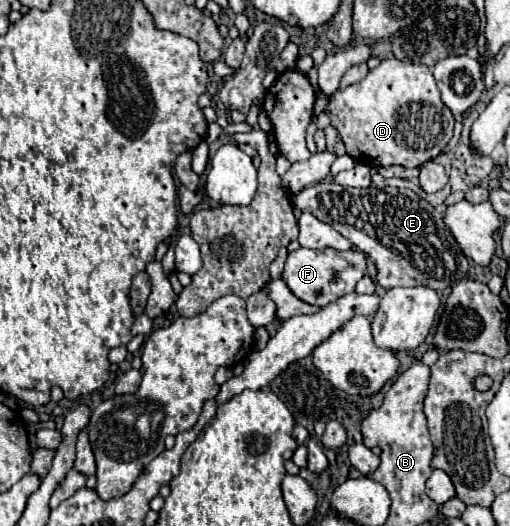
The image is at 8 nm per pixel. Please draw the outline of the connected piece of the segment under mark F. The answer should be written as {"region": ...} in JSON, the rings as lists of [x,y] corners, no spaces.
{"region":[[[296,249],[288,255],[284,271],[282,271],[282,279],[288,285],[288,289],[302,299],[308,305],[316,305],[316,307],[326,307],[328,303],[332,303],[334,299],[340,299],[342,295],[348,295],[350,291],[354,291],[356,283],[364,277],[366,273],[366,257],[356,251],[334,251],[334,249]]]}

